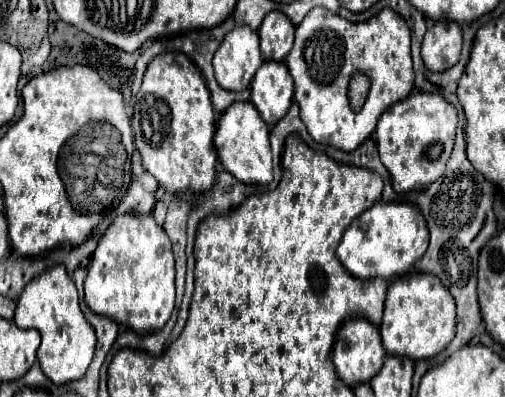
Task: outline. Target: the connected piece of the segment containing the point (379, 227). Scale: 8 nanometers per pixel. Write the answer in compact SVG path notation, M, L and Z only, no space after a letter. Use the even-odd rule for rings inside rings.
M377 202L373 204L363 216L357 216L347 228L337 256L341 264L355 276L355 278L385 278L405 274L409 268L425 254L429 244L429 230L425 224L423 214L413 204L387 204Z

